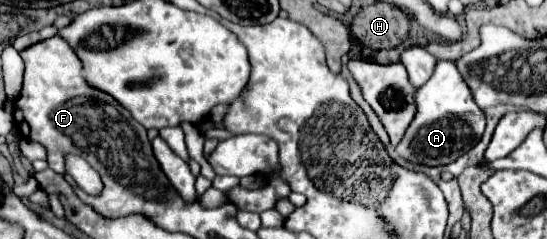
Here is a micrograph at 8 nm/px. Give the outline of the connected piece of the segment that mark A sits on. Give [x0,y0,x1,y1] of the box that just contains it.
[395,61,485,167]

